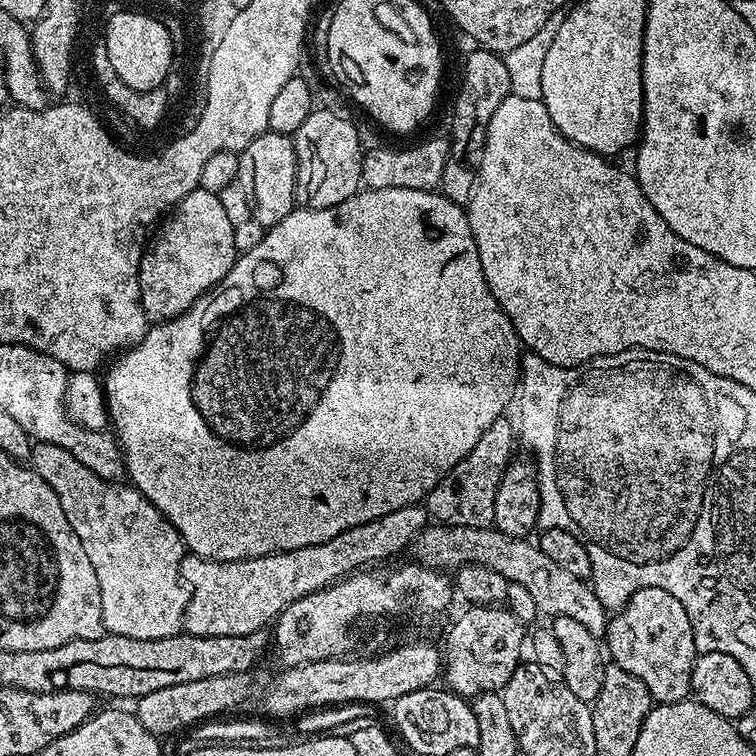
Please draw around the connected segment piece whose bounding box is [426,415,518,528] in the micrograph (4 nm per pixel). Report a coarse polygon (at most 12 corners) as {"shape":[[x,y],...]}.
{"shape":[[507,415],[426,497],[437,524],[491,528],[514,459]]}

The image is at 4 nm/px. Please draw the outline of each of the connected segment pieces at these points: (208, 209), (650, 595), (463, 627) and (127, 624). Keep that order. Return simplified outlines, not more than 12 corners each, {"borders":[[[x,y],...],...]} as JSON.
{"borders":[[[198,186],[140,260],[150,322],[190,310],[230,274],[234,220]],[[643,588],[608,621],[611,663],[656,704],[689,699],[686,606]],[[468,606],[442,652],[447,691],[500,692],[526,628],[506,606]],[[62,446],[58,494],[102,590],[105,633],[181,635],[180,531]]]}

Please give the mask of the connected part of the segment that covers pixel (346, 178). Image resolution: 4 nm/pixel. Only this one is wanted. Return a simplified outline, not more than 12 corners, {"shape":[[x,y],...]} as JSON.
{"shape":[[317,107],[294,133],[296,203],[361,191],[360,132]]}

